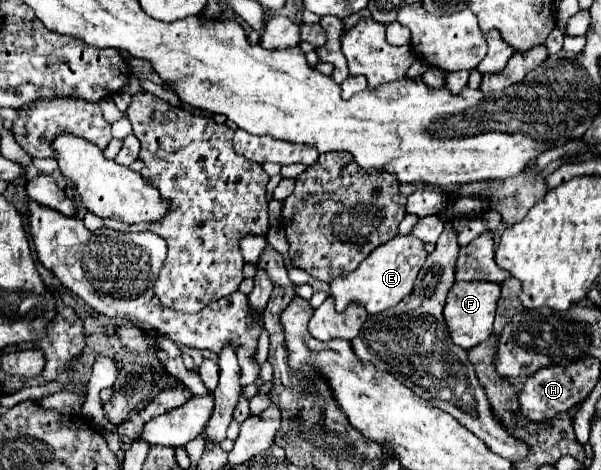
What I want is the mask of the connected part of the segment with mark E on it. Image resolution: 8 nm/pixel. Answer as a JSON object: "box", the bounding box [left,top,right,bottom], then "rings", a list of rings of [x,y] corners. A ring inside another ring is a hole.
{"box":[331,235,427,315],"rings":[[[397,235],[397,239],[389,239],[385,247],[377,247],[357,271],[351,271],[349,275],[343,275],[341,279],[335,279],[331,283],[331,295],[335,299],[335,309],[341,313],[347,305],[357,303],[367,309],[369,315],[377,315],[389,307],[395,307],[405,295],[411,293],[413,281],[421,269],[421,265],[427,259],[427,251],[423,249],[423,241],[419,241],[413,235]]]}

